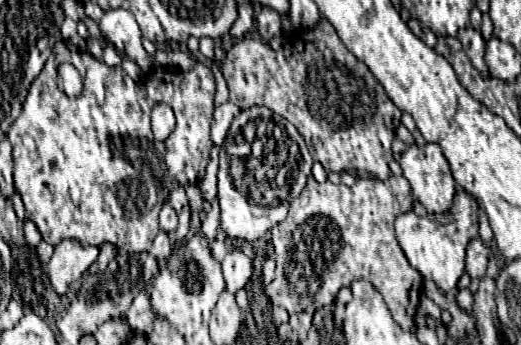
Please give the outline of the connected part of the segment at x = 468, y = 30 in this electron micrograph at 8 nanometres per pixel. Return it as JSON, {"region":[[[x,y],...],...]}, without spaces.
{"region":[[[465,27],[465,31],[459,31],[457,39],[463,43],[463,51],[467,53],[467,57],[471,59],[473,67],[481,73],[481,77],[491,77],[489,75],[489,67],[485,63],[485,39],[481,37],[481,33],[477,33],[473,27]]]}

